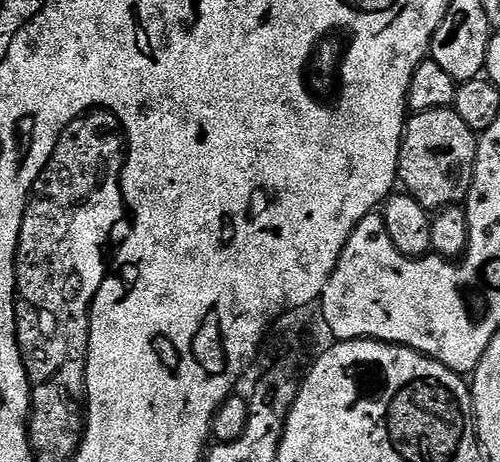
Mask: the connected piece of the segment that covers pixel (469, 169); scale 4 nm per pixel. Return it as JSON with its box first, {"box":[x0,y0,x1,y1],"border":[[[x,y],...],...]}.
{"box":[397,107,481,213],"border":[[[446,107],[445,109],[433,109],[432,111],[421,111],[412,114],[407,120],[407,126],[403,137],[403,148],[399,150],[399,174],[397,176],[398,182],[402,184],[402,186],[403,183],[407,186],[404,187],[406,194],[412,195],[422,207],[426,207],[428,212],[431,213],[438,212],[444,207],[454,207],[462,204],[471,191],[473,177],[475,176],[475,162],[477,161],[477,155],[481,150],[481,144],[475,139],[478,139],[476,132],[471,131],[469,125],[465,125],[465,121],[461,121],[461,117],[457,117],[457,113],[451,107]]]}

